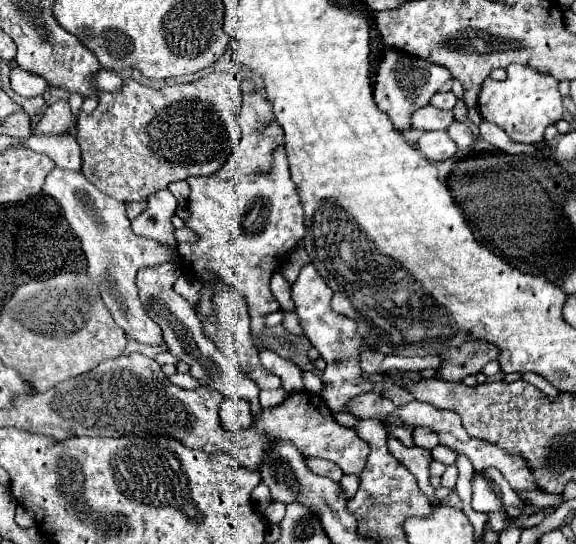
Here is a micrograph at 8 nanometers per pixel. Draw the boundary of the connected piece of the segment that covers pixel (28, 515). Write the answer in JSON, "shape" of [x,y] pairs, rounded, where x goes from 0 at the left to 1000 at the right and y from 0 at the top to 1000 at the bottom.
{"shape":[[[31,928],[31,936],[28,936],[28,961],[31,961],[35,969],[52,969],[52,965],[59,965],[59,943],[49,939],[45,932]]]}

